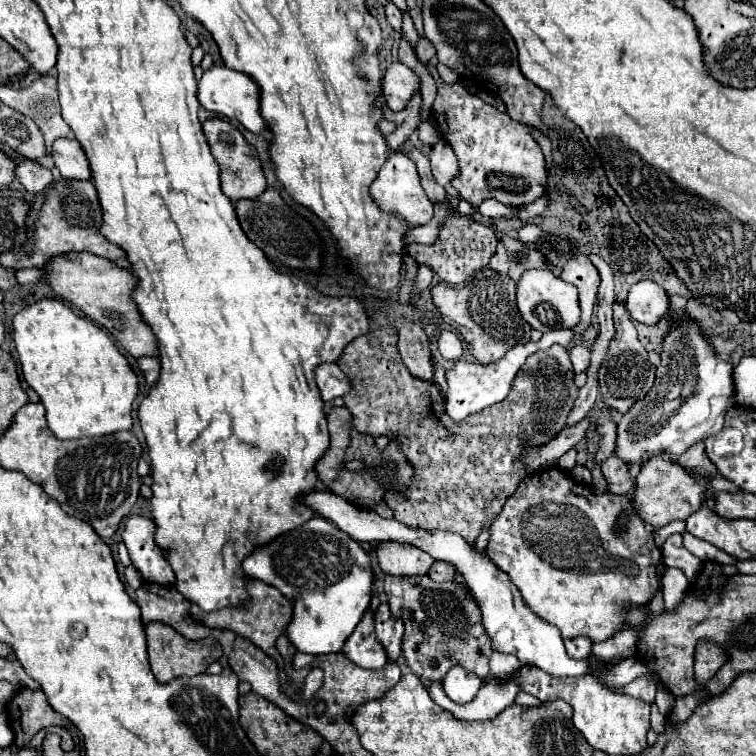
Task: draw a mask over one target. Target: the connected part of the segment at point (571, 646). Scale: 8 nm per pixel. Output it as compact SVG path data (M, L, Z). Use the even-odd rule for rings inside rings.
M575 637L573 641L565 641L565 649L571 659L587 659L591 655L593 641L589 637Z

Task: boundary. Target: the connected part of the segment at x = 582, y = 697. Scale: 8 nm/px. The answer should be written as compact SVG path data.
M533 667L533 683L523 681L521 673L513 675L513 681L521 687L521 691L529 691L539 701L565 699L573 707L573 723L583 733L587 743L593 749L599 749L609 755L635 755L647 747L647 729L649 729L649 703L643 699L635 699L631 695L613 691L601 685L599 679L583 675L583 677L553 677Z

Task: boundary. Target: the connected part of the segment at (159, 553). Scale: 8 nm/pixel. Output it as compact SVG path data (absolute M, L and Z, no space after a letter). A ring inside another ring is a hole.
M131 515L123 527L123 543L127 545L129 557L141 577L149 583L173 585L175 573L165 559L165 551L153 541L155 539L155 523L149 517Z

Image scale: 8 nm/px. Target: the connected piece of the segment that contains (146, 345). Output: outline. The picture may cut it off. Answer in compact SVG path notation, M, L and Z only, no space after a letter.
M65 253L53 257L47 261L43 271L45 275L41 277L41 281L53 289L55 297L73 303L91 321L105 327L125 347L127 353L131 353L133 357L157 357L157 341L151 329L141 321L141 315L131 301L131 289L135 285L131 271L113 265L103 257L93 257L91 253Z

